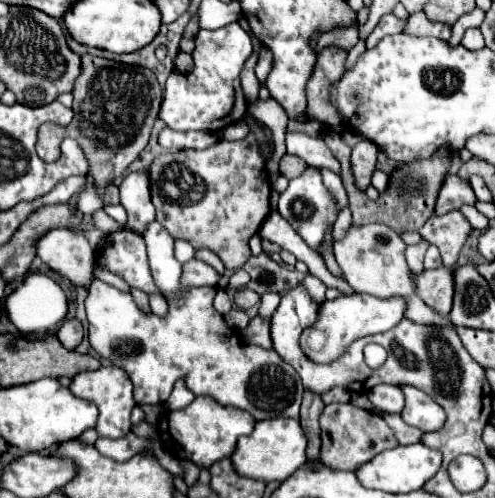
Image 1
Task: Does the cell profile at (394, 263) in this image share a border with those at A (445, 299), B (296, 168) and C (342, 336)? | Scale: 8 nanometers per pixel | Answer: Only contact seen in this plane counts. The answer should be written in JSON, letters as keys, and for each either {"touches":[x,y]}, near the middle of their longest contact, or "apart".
{"A":{"touches":[424,302]},"B":"apart","C":{"touches":[386,298]}}

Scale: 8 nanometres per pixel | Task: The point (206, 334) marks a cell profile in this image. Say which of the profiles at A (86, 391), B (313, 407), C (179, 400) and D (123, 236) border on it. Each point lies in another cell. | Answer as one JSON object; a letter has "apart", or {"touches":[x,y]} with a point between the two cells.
{"A":{"touches":[128,379]},"B":{"touches":[300,404]},"C":{"touches":[185,386]},"D":{"touches":[149,266]}}

